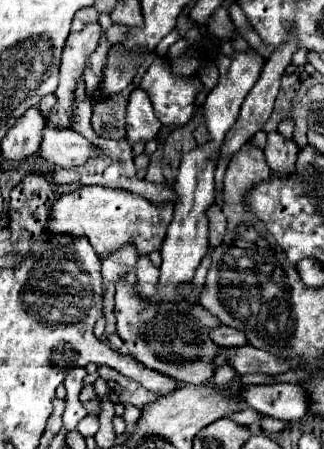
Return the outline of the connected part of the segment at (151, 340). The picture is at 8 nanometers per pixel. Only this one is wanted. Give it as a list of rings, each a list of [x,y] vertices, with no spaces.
[[[121,276],[115,285],[115,316],[117,318],[117,334],[129,348],[131,356],[145,364],[147,368],[153,368],[165,376],[175,378],[181,384],[203,384],[215,376],[215,356],[219,354],[221,346],[217,346],[211,338],[209,332],[221,326],[221,320],[217,316],[211,316],[209,310],[205,310],[201,304],[191,304],[187,300],[179,302],[153,302],[149,298],[141,298],[135,294],[135,288],[127,284],[125,276]]]

